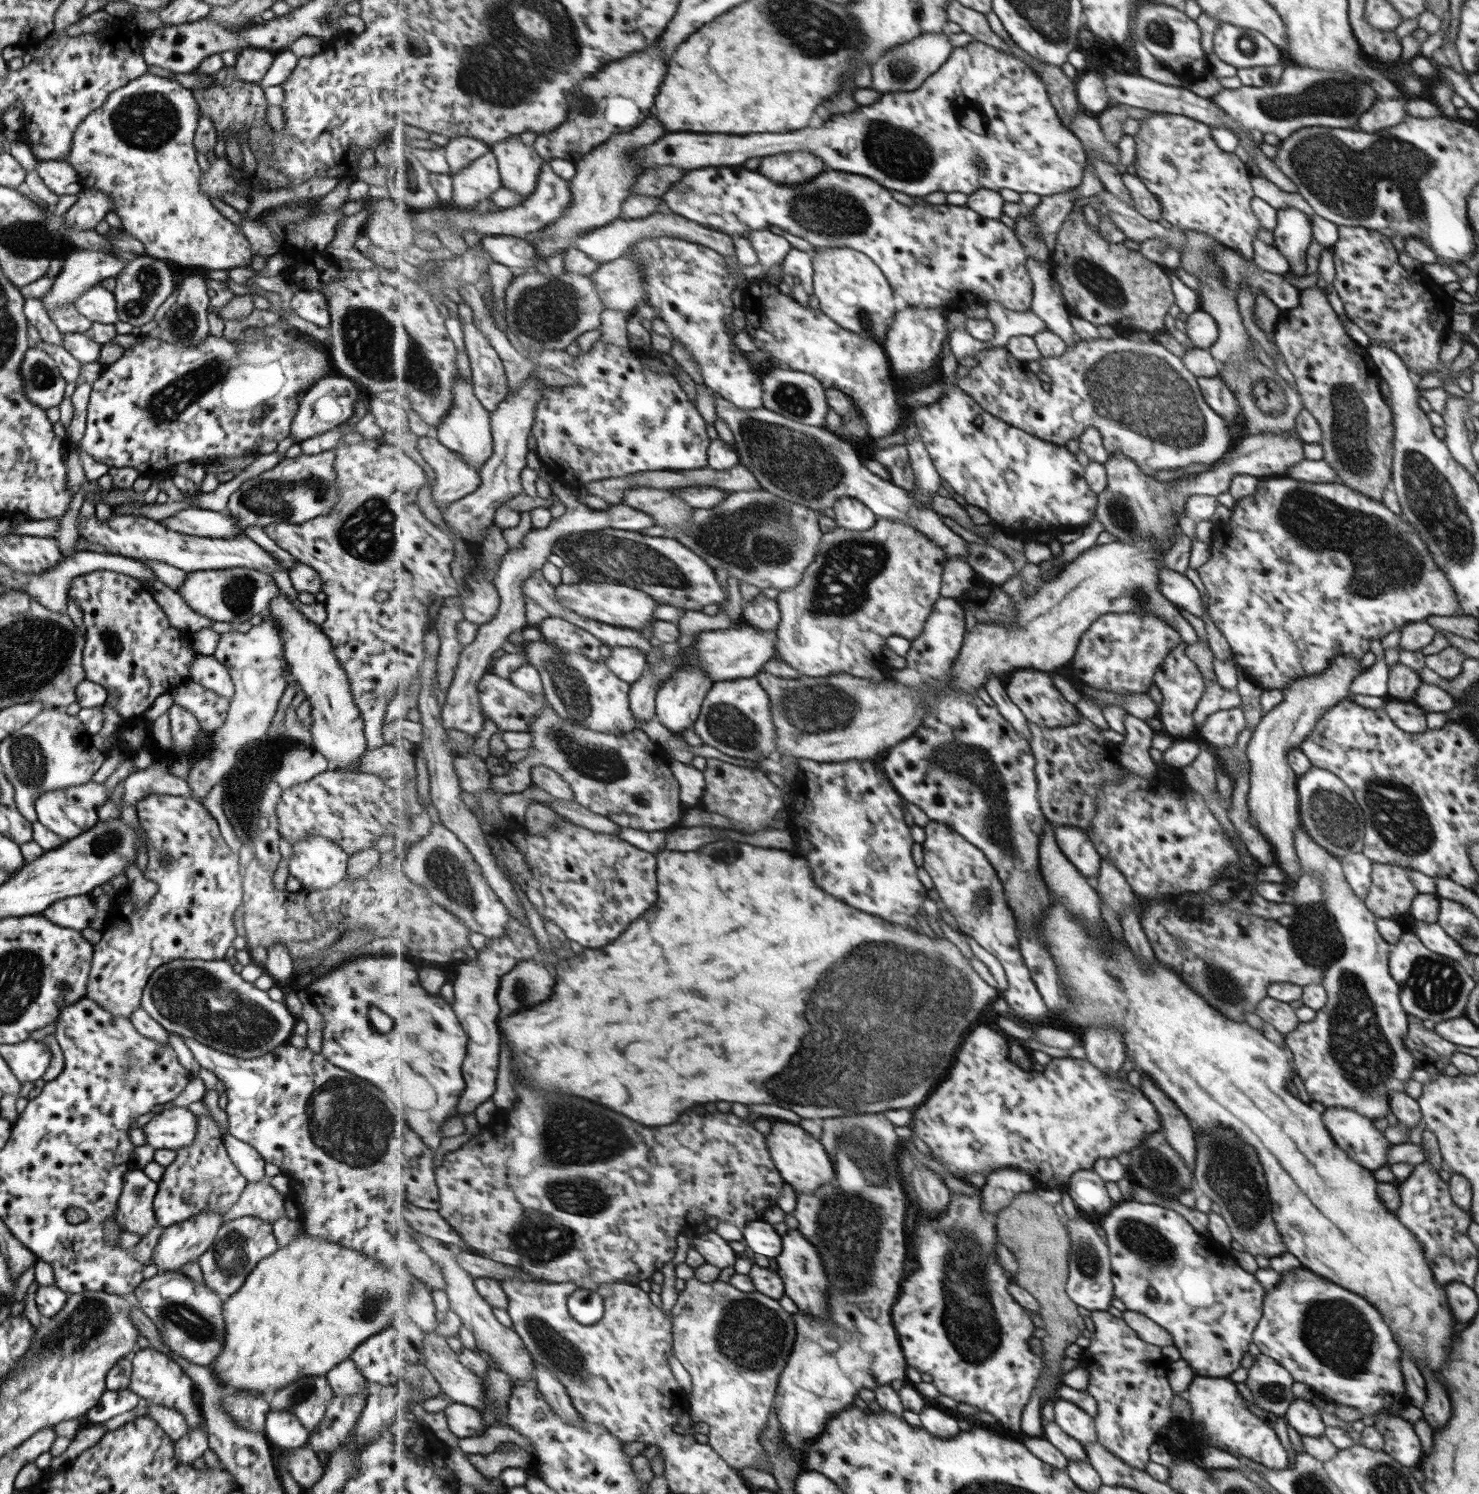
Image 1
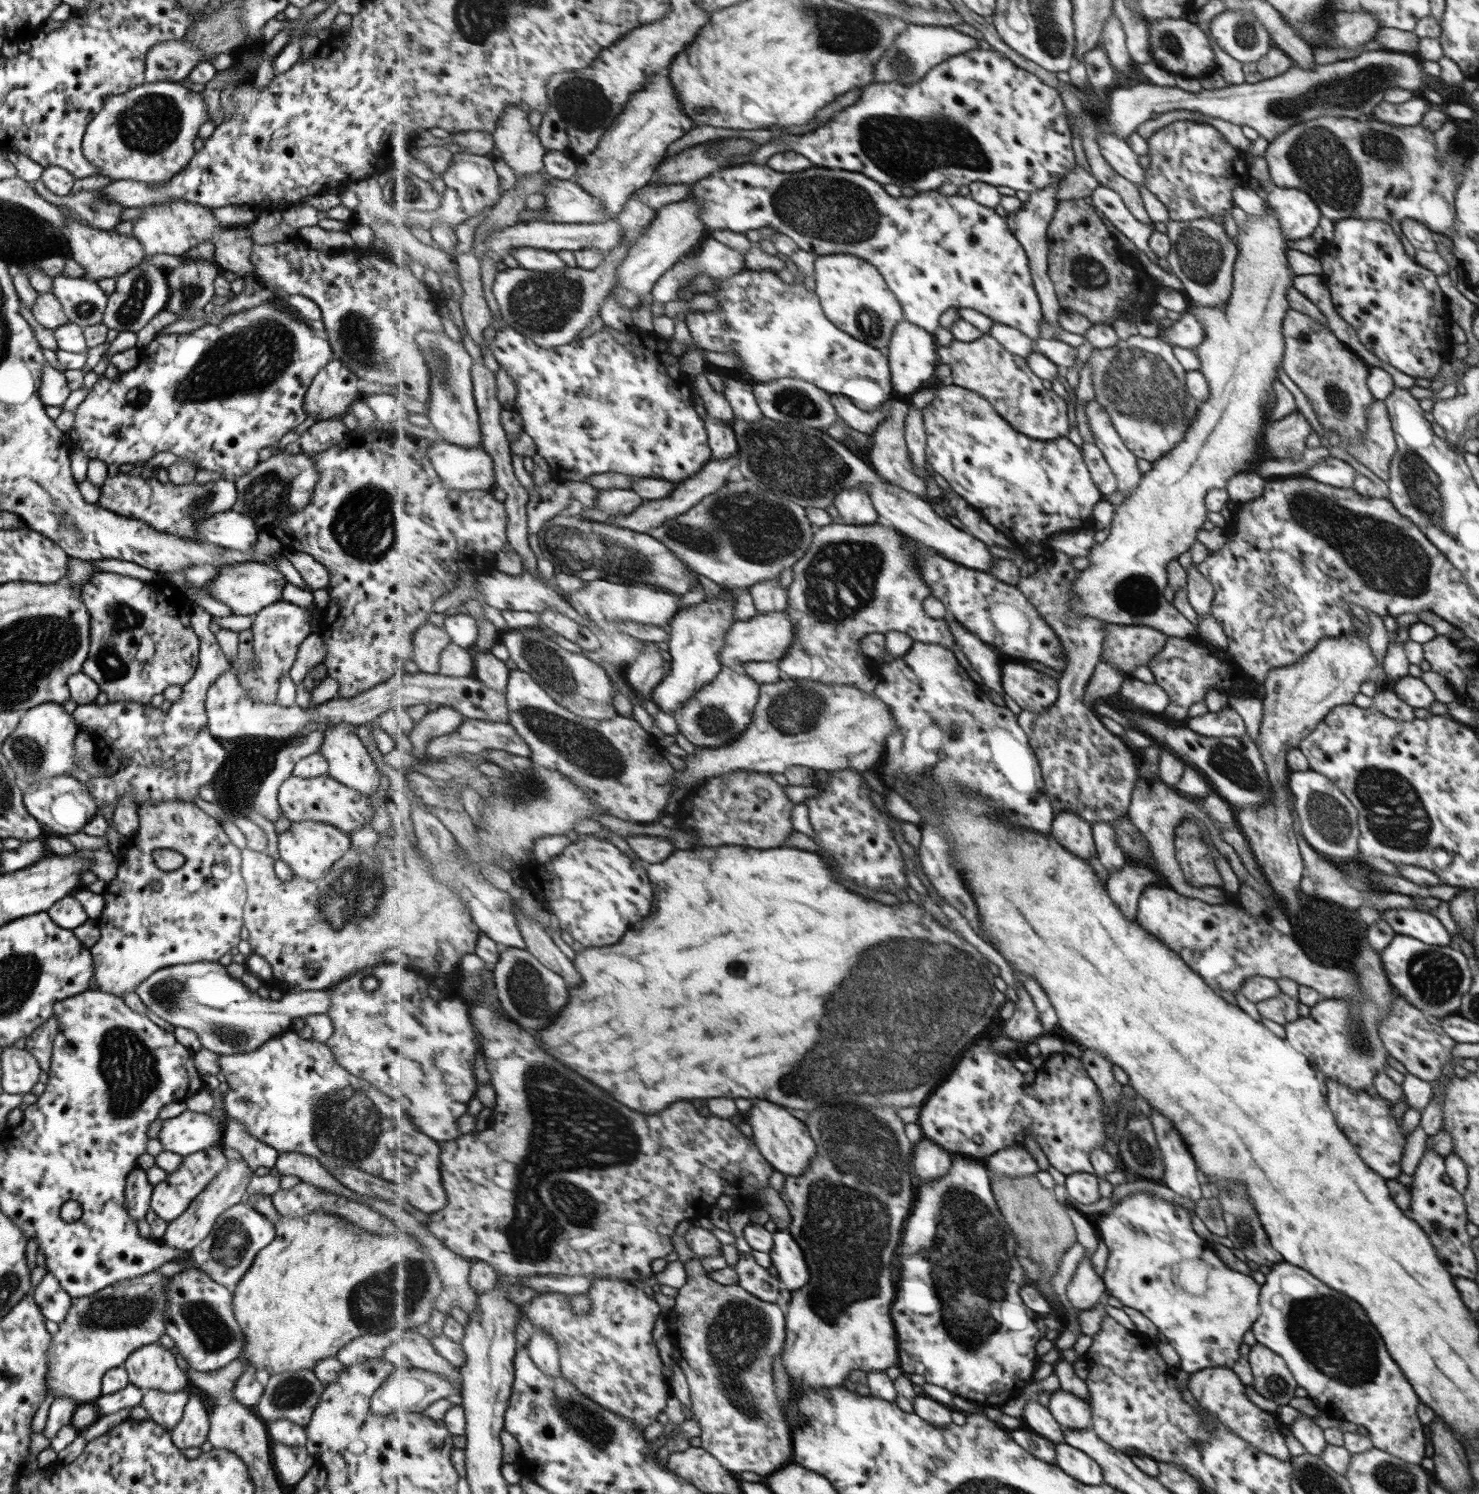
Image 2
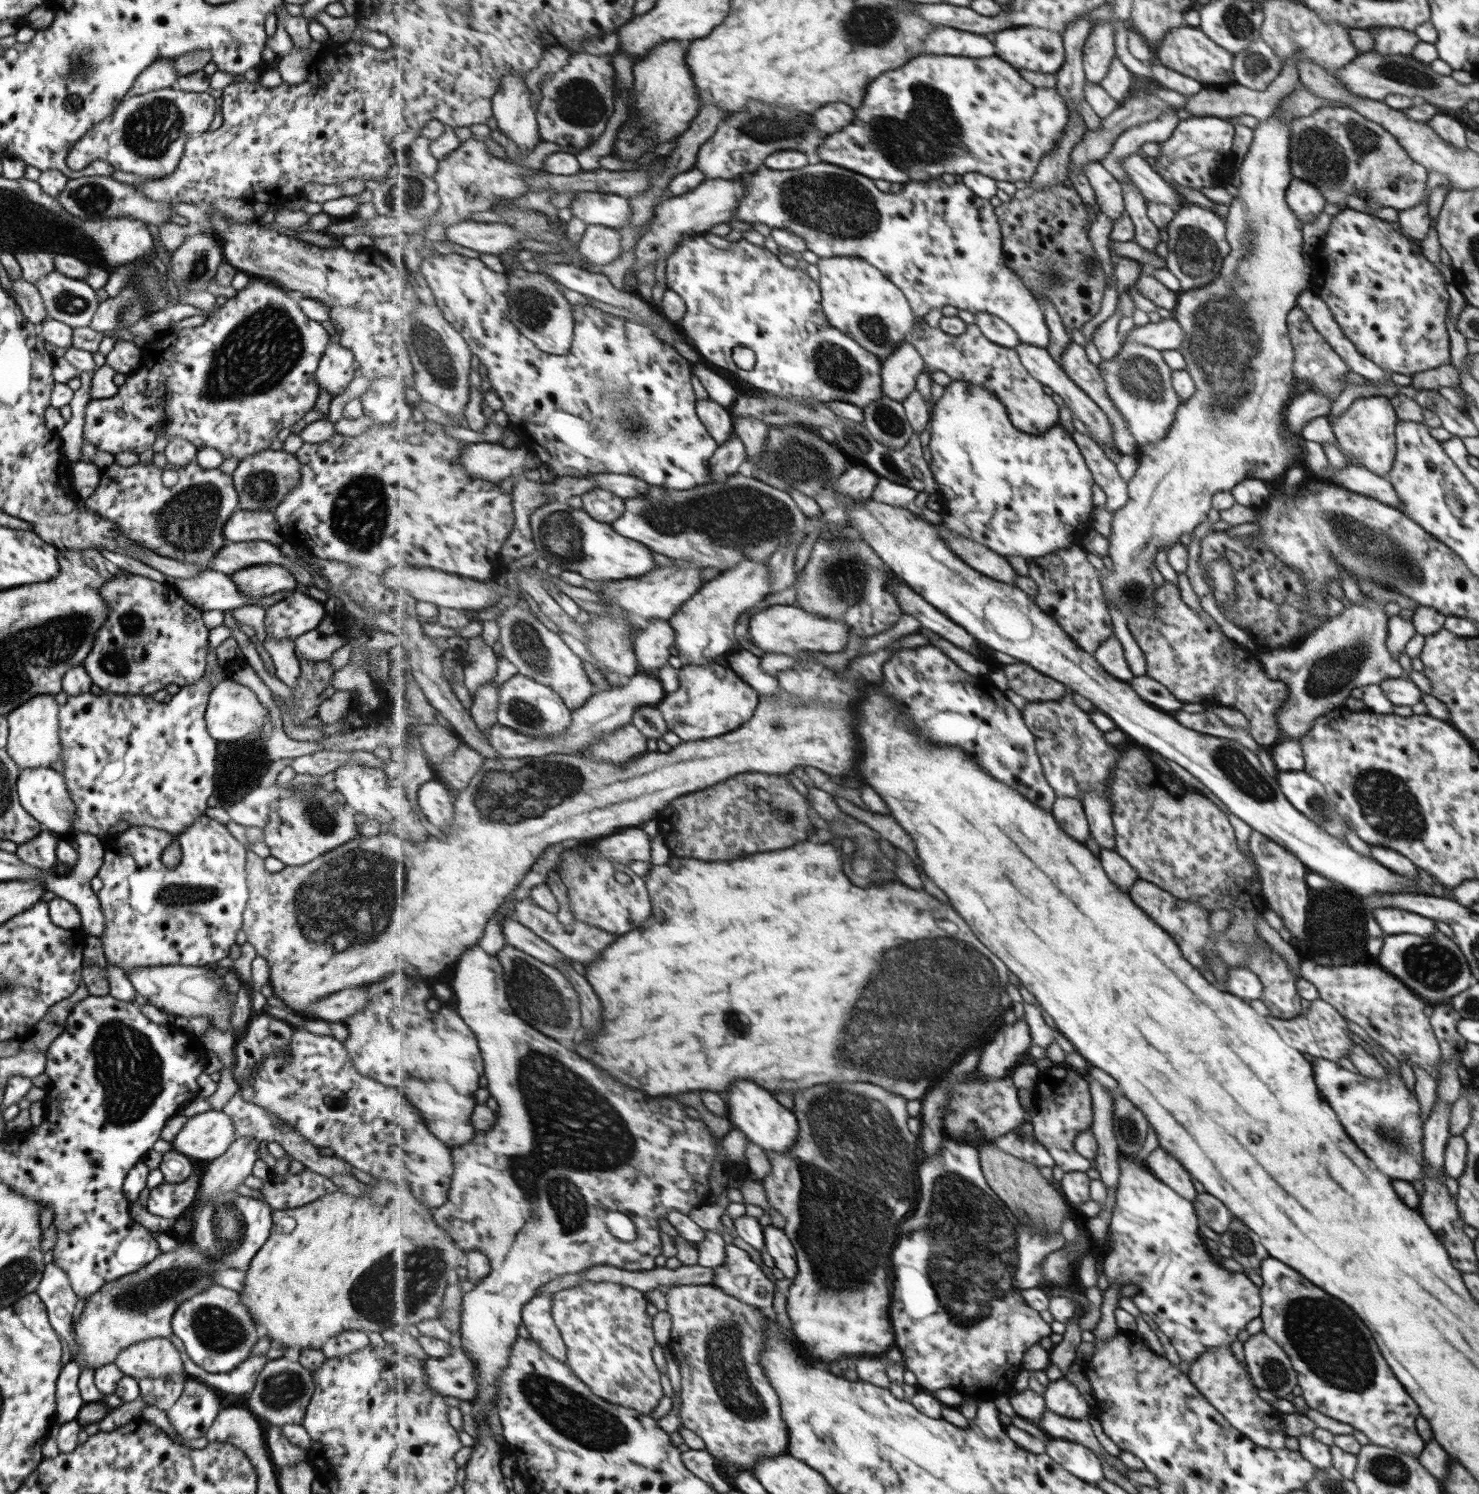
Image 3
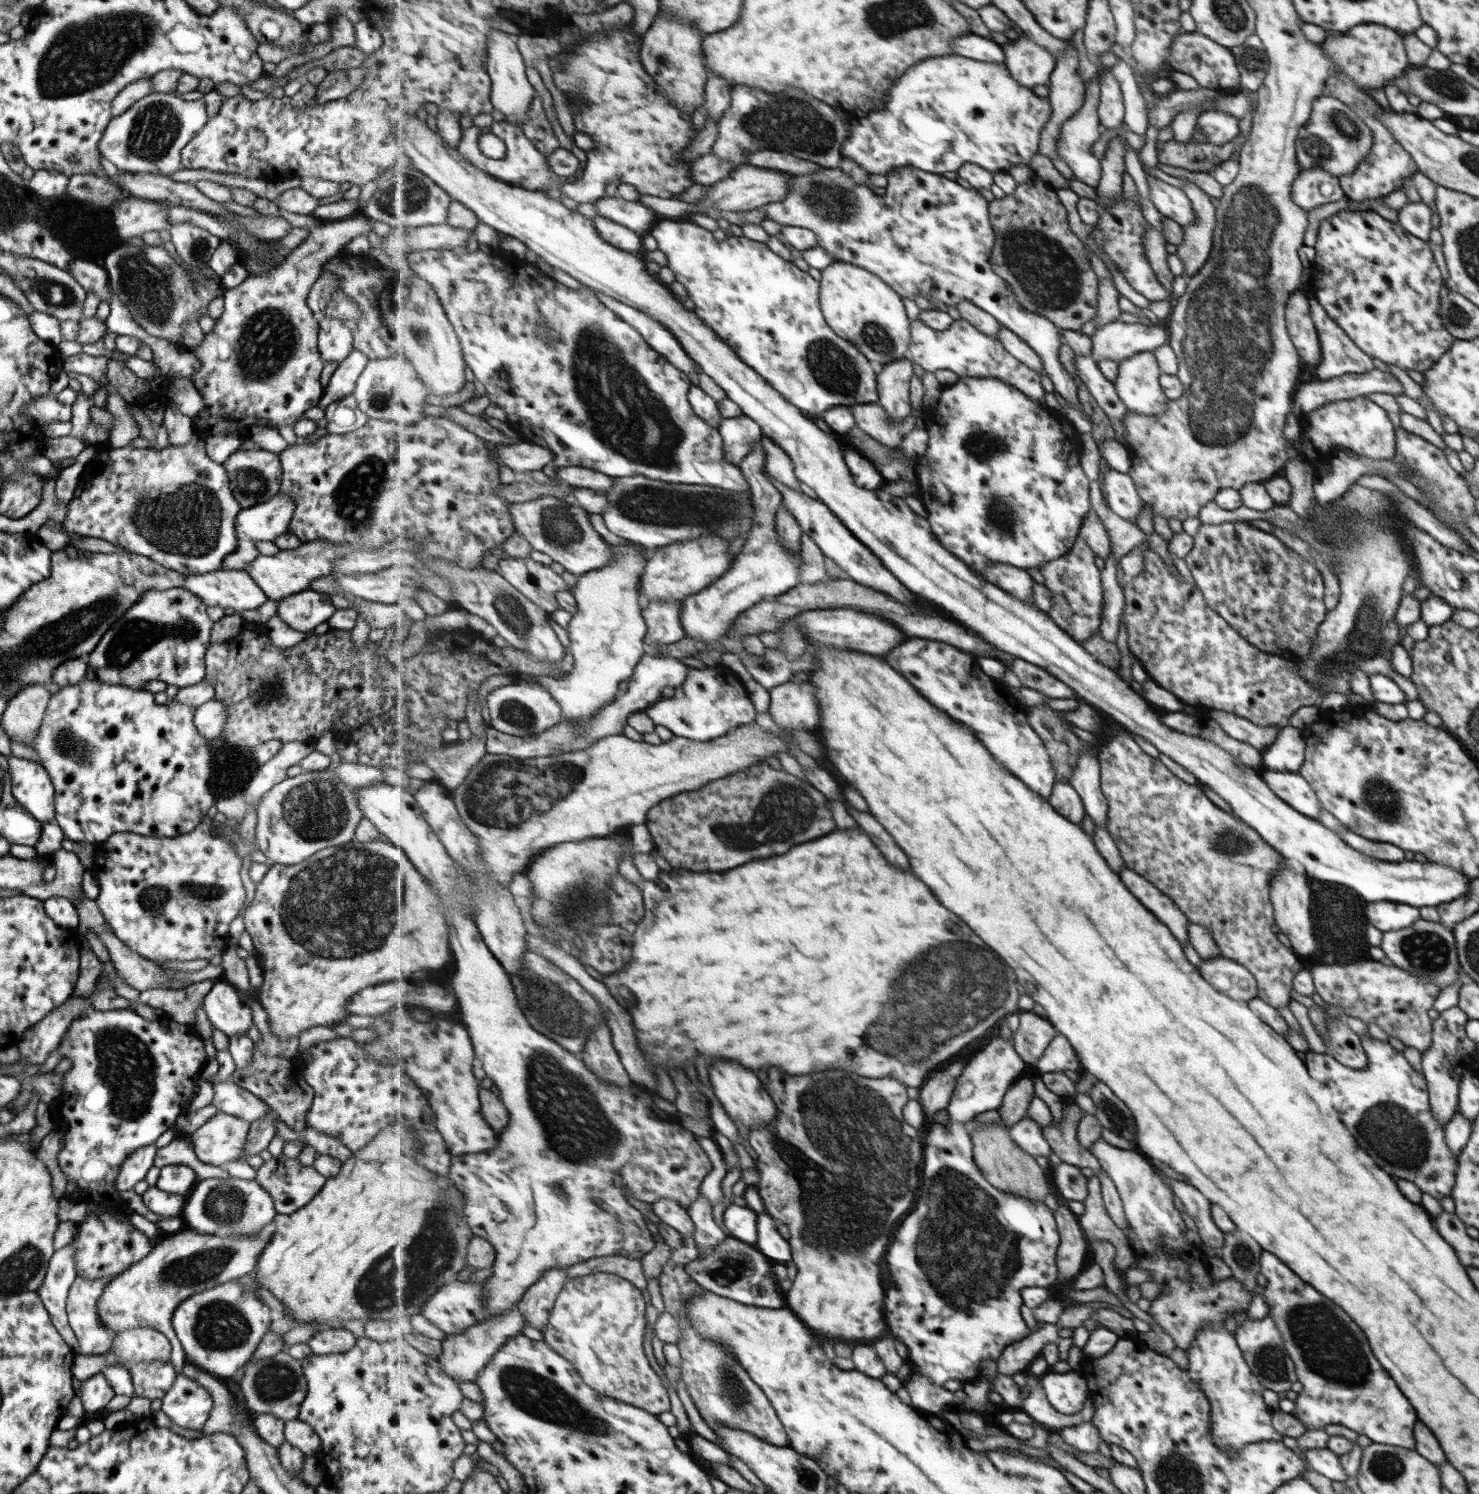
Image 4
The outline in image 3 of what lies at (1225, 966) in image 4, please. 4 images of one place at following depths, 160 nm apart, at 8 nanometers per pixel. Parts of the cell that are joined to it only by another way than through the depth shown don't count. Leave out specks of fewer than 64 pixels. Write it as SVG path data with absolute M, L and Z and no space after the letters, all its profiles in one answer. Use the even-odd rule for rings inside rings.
M1245 966L1227 969L1223 984L1225 992L1248 1002L1257 1000L1261 996L1262 984L1258 976Z

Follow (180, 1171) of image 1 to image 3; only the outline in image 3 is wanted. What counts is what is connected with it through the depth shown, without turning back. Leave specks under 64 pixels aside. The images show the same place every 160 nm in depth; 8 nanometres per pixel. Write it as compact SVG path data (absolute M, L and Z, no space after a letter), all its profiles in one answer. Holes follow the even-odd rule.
M194 1165L191 1174L183 1179L183 1182L163 1182L155 1188L150 1188L145 1208L147 1212L170 1221L177 1218L197 1198L200 1174L201 1168Z

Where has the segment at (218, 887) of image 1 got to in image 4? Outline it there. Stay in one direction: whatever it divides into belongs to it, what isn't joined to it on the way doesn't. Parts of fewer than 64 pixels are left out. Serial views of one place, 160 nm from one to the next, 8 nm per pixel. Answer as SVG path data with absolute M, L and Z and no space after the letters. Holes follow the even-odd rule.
M200 822L191 832L174 837L143 836L127 831L111 833L104 841L95 843L94 863L90 872L98 882L98 895L94 901L111 932L123 943L123 946L139 954L141 958L161 963L165 960L179 960L179 962L197 960L197 958L208 960L217 953L221 954L228 944L229 922L239 914L239 910L243 908L243 902L245 902L245 891L241 885L241 879L239 879L239 869L240 858L230 840L226 836L219 835L215 824Z

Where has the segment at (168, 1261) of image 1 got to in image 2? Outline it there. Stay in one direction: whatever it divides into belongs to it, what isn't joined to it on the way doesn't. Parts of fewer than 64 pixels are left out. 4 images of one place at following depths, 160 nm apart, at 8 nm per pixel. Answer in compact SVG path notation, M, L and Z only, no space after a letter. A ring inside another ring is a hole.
M226 1158L226 1165L217 1176L212 1178L212 1182L189 1203L189 1206L177 1218L166 1223L160 1242L165 1246L190 1252L209 1234L215 1220L244 1196L251 1174L253 1172L242 1159Z

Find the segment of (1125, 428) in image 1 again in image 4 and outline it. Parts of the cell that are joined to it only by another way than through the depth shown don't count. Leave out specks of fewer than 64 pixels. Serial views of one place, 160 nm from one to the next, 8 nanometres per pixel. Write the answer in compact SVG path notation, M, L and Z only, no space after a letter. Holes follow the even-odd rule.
M916 318L912 322L912 343L909 357L919 364L925 371L951 370L959 378L970 376L973 378L998 378L1022 389L1031 400L1045 406L1045 390L1041 384L1041 374L1023 364L1014 354L1011 354L998 337L981 333L967 320L955 321L947 331L939 331L926 326ZM1153 352L1129 355L1117 363L1117 374L1112 384L1115 392L1118 393L1119 400L1126 405L1126 410L1135 414L1143 414L1143 416L1152 416L1152 414L1157 416L1166 410L1168 398L1162 391L1161 370L1158 368Z

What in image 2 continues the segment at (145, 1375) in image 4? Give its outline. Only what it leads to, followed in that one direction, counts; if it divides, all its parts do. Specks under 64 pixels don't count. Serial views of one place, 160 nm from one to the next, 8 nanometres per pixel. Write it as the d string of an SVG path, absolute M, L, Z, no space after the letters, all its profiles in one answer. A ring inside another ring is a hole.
M143 1390L140 1405L147 1411L149 1420L170 1432L180 1421L187 1399L187 1393L182 1390L179 1392Z

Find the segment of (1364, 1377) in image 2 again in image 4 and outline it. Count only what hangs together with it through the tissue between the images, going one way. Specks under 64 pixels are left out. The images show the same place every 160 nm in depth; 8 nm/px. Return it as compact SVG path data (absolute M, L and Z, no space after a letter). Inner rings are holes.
M1264 1250L1259 1259L1265 1289L1261 1296L1267 1304L1267 1315L1275 1316L1279 1328L1283 1328L1286 1351L1291 1352L1295 1364L1299 1364L1302 1389L1294 1401L1296 1413L1293 1416L1307 1431L1323 1429L1325 1424L1341 1424L1367 1436L1372 1443L1413 1449L1415 1412L1373 1358L1361 1328L1353 1324L1339 1306L1299 1280L1285 1262L1277 1258Z

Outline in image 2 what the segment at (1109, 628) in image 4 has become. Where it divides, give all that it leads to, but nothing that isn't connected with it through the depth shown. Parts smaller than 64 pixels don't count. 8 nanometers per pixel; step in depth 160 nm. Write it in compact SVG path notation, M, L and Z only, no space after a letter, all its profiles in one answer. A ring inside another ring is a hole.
M1097 662L1085 685L1084 704L1091 709L1095 698L1116 694L1119 690L1119 685L1124 680L1125 674L1119 672L1118 668L1113 668L1111 665L1107 665L1107 663Z

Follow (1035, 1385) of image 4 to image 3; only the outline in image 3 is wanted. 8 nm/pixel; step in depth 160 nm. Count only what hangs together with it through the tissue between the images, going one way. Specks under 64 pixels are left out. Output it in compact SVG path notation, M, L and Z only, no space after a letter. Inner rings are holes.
M1048 1408L1038 1425L1052 1438L1070 1440L1089 1448L1095 1456L1103 1458L1111 1468L1114 1468L1123 1478L1126 1478L1128 1468L1117 1457L1111 1456L1101 1447L1087 1420L1065 1418Z

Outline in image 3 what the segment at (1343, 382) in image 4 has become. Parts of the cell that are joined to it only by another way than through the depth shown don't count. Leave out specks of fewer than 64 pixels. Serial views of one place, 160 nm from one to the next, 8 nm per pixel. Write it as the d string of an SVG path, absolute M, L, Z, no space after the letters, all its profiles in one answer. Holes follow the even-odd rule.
M1303 391L1292 397L1290 406L1286 408L1286 423L1291 432L1301 438L1300 432L1304 424L1316 416L1326 416L1329 413L1330 400L1318 392Z

